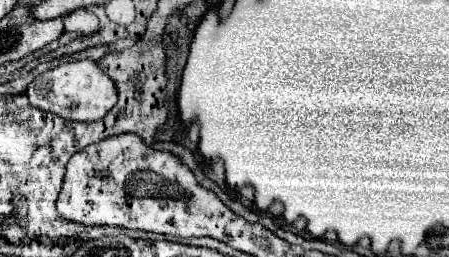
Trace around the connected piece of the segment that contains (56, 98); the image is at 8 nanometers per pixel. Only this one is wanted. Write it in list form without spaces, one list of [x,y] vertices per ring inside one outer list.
[[[79,60],[59,64],[43,74],[39,74],[25,90],[29,104],[41,108],[45,112],[53,112],[71,122],[97,122],[105,118],[105,114],[117,104],[117,90],[113,80],[101,72],[97,62]]]

